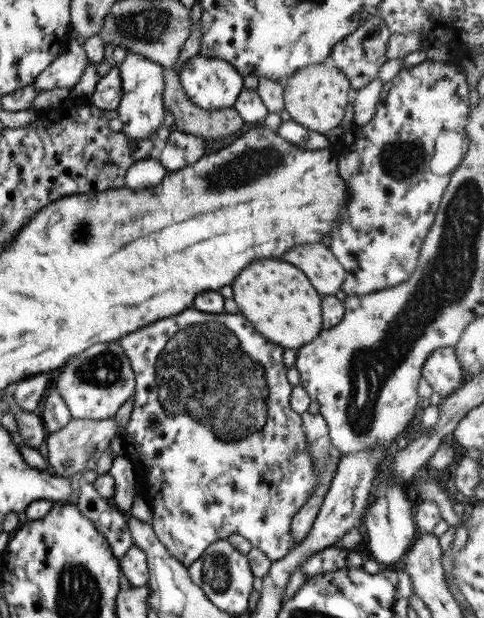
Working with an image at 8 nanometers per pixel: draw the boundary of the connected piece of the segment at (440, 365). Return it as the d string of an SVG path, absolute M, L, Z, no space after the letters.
M441 347L433 351L423 364L422 377L443 398L452 394L467 380L454 347Z

